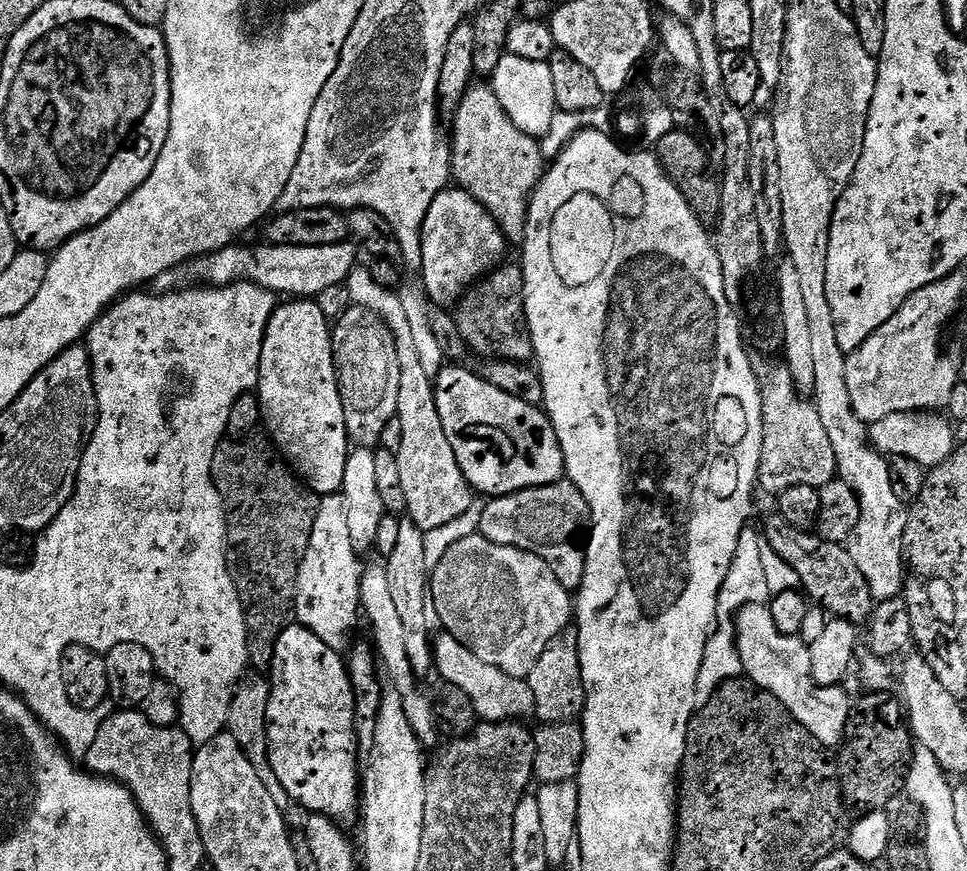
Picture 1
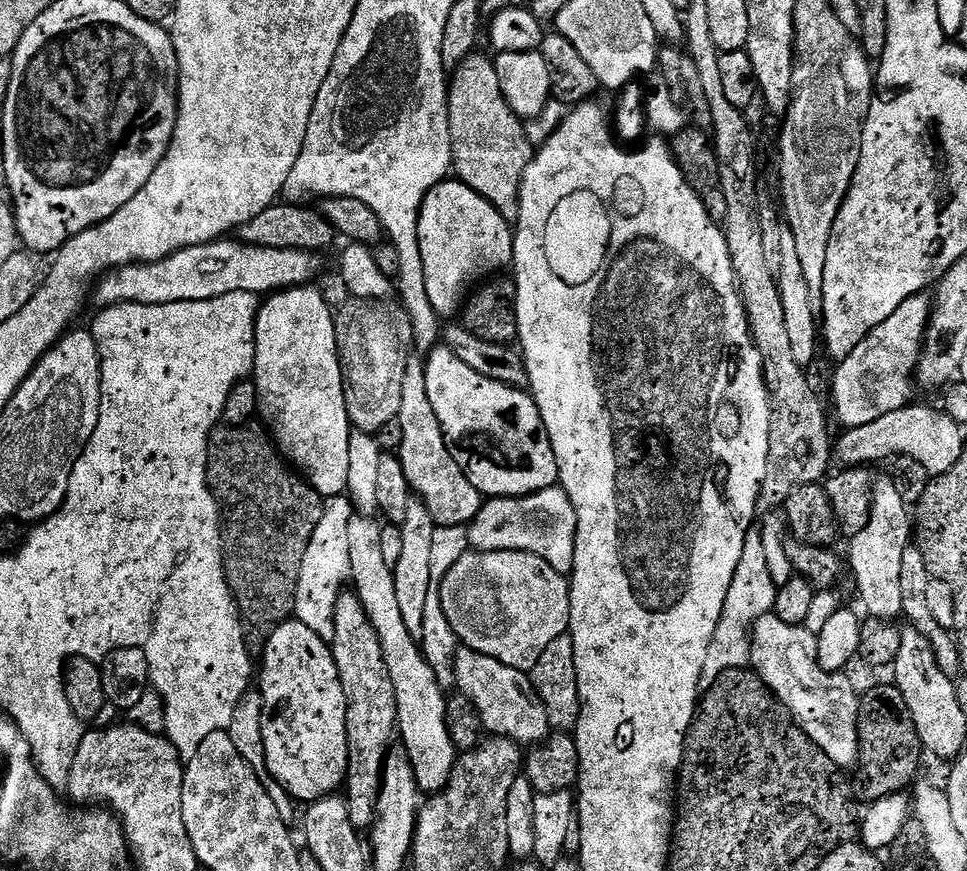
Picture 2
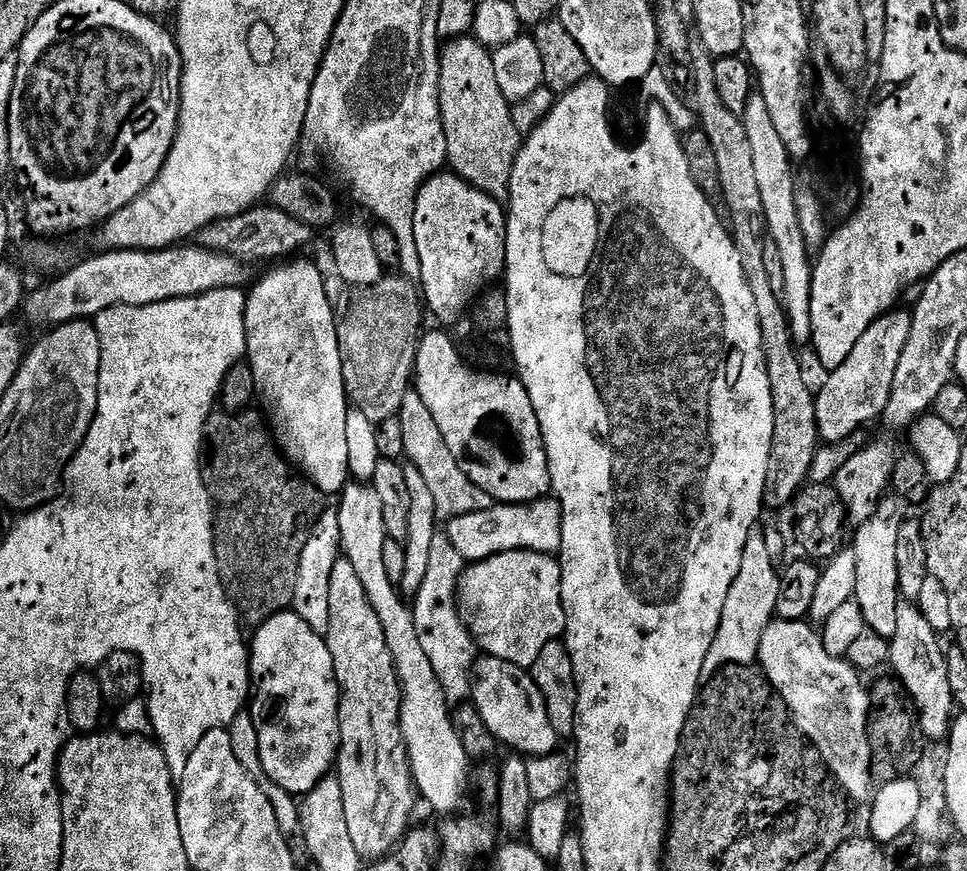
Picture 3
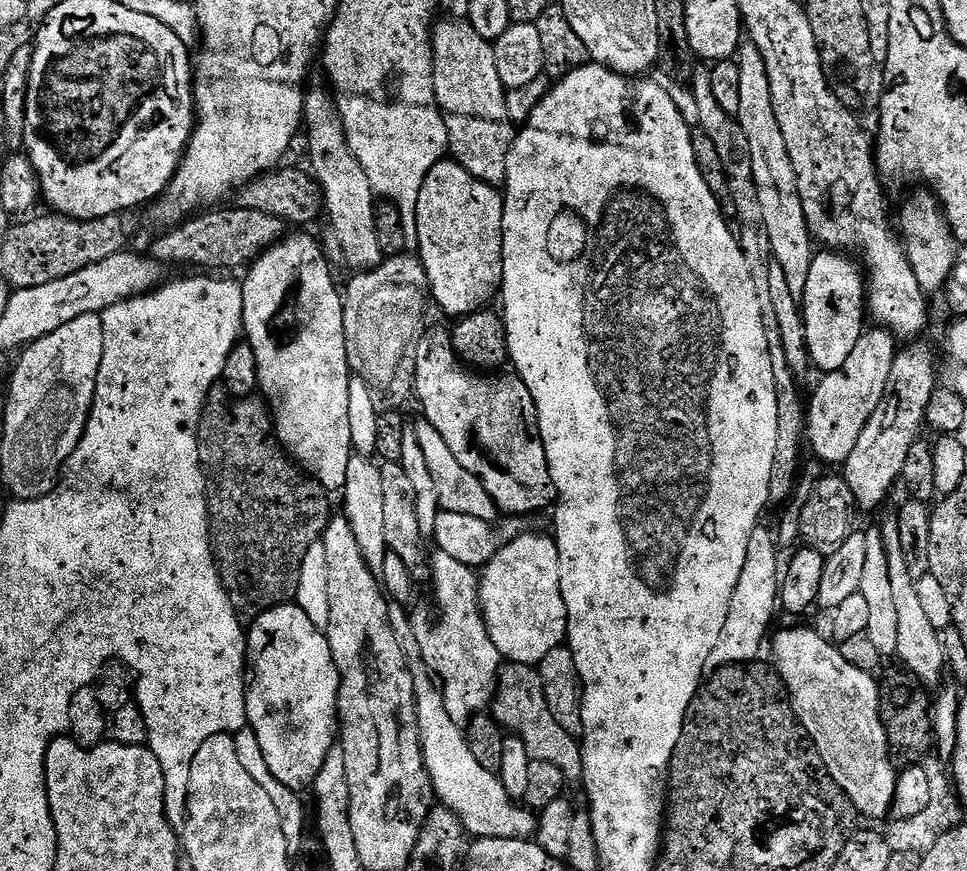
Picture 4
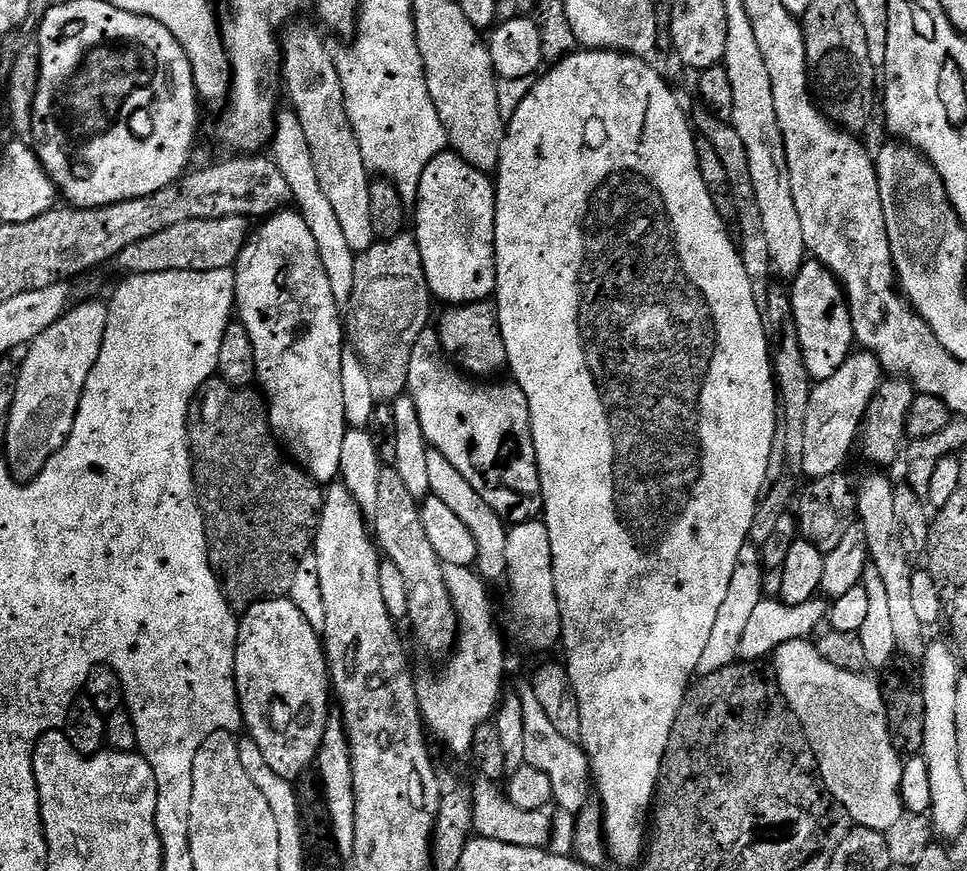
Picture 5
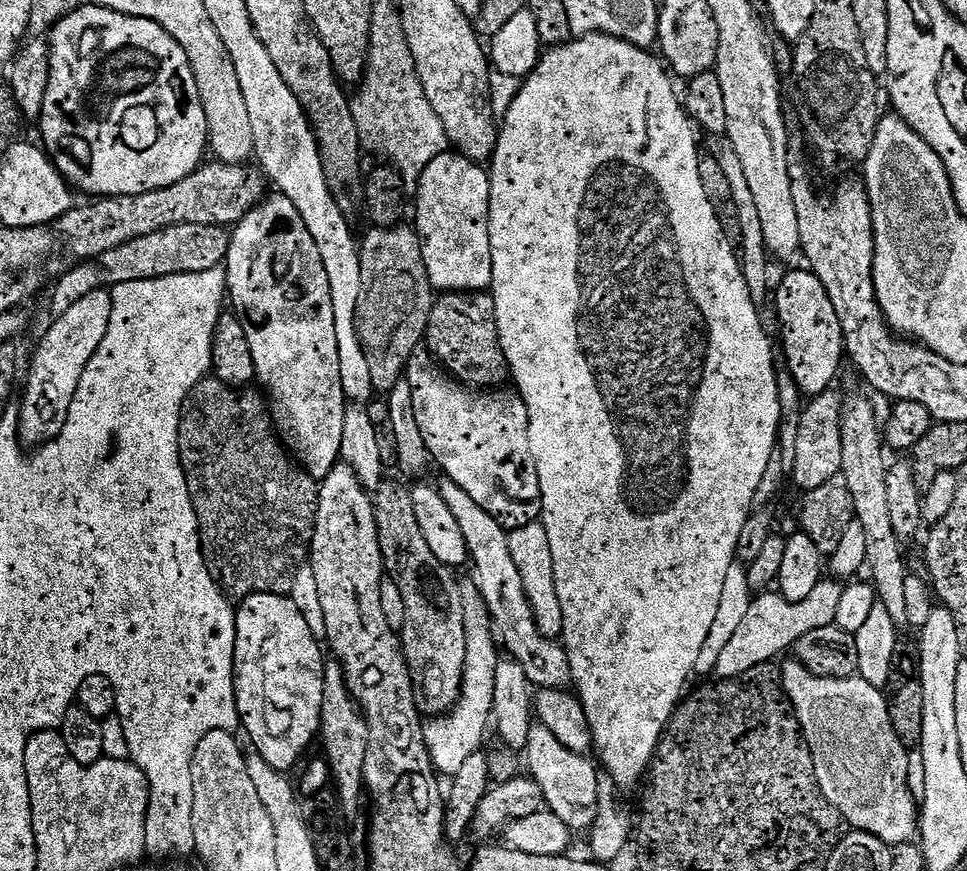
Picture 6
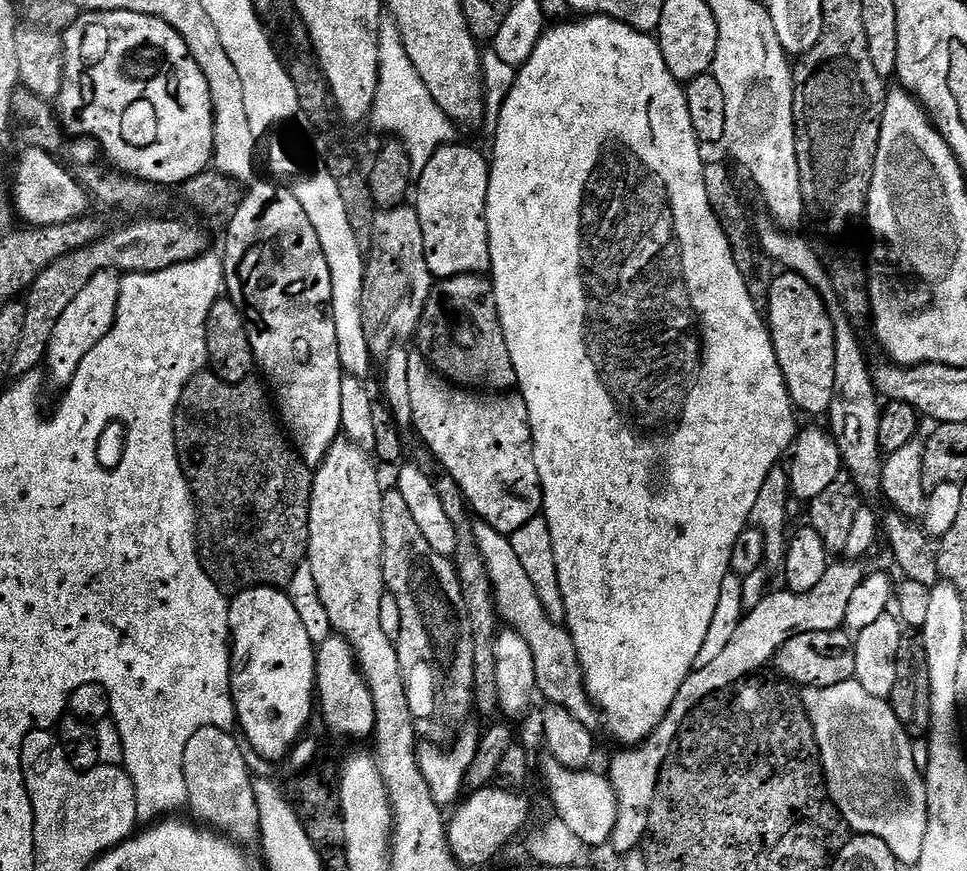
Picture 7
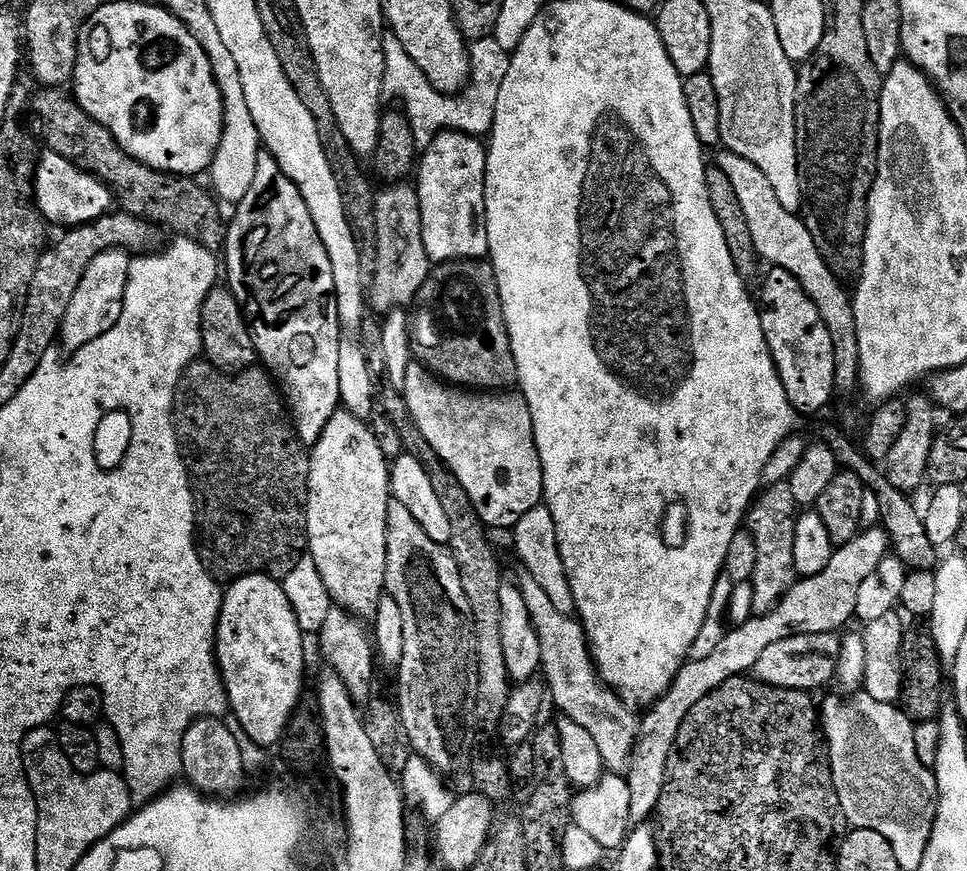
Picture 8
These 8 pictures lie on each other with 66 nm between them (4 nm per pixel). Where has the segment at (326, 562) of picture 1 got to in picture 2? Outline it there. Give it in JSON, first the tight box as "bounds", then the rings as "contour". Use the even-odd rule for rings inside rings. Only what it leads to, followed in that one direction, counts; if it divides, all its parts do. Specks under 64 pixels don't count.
{"bounds":[295,495,354,641],"contour":[[[347,495],[333,496],[325,503],[323,523],[312,540],[311,551],[304,560],[303,579],[300,579],[300,593],[296,595],[295,619],[301,620],[314,634],[331,641],[334,634],[334,610],[346,581],[351,577],[350,538],[348,523],[352,521],[354,509]]]}

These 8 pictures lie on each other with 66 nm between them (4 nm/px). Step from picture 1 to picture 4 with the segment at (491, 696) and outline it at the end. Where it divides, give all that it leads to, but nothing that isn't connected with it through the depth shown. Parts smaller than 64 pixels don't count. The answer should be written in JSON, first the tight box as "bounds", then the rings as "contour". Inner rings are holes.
{"bounds":[490,663,583,781],"contour":[[[505,663],[499,671],[490,712],[500,723],[501,728],[513,736],[522,738],[529,758],[558,766],[565,781],[583,781],[581,741],[577,737],[571,736],[566,730],[562,730],[562,726],[558,726],[558,722],[554,722],[554,714],[550,714],[546,694],[542,690],[540,674],[535,667],[526,664]]]}

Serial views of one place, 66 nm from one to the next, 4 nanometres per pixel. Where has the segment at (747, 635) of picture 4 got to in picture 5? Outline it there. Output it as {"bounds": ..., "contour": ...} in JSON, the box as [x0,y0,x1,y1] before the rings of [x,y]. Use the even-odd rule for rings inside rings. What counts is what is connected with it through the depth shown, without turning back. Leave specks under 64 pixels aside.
{"bounds":[696,546,766,677],"contour":[[[745,546],[742,554],[738,554],[738,562],[734,566],[734,578],[730,578],[730,590],[726,590],[726,599],[718,609],[718,619],[715,620],[714,630],[710,633],[710,642],[706,642],[702,662],[698,662],[696,667],[697,677],[709,676],[737,663],[742,636],[746,634],[746,626],[749,625],[758,602],[766,596],[764,576],[766,576],[766,569],[761,564],[761,549],[755,546]]]}

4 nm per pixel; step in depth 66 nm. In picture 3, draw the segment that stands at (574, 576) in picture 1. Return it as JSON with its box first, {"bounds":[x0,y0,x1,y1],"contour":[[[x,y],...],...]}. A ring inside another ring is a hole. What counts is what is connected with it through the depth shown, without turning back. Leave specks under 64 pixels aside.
{"bounds":[446,498,562,562],"contour":[[[555,498],[529,500],[527,504],[493,503],[491,508],[462,514],[447,521],[446,533],[465,562],[488,560],[503,552],[546,552],[556,554],[562,542],[562,510]]]}

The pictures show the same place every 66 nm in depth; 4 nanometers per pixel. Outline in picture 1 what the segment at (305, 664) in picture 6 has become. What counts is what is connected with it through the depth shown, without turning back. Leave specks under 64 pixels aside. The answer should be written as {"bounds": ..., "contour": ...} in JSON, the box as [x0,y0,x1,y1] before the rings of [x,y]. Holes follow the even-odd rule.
{"bounds":[266,622,362,822],"contour":[[[299,622],[289,624],[279,640],[276,641],[276,653],[272,659],[270,669],[270,683],[272,685],[272,693],[270,694],[270,702],[266,710],[266,718],[268,719],[268,761],[274,770],[274,774],[278,774],[278,782],[282,782],[282,790],[286,790],[286,794],[290,794],[293,805],[305,808],[305,813],[315,814],[317,816],[328,816],[337,822],[345,822],[352,815],[357,815],[358,809],[362,804],[362,772],[356,768],[356,756],[352,751],[356,748],[356,736],[358,737],[358,729],[356,727],[356,695],[352,692],[352,679],[348,677],[348,666],[345,657],[341,655],[337,649],[331,648],[326,642],[322,642],[322,638],[318,638],[309,628],[304,627]]]}

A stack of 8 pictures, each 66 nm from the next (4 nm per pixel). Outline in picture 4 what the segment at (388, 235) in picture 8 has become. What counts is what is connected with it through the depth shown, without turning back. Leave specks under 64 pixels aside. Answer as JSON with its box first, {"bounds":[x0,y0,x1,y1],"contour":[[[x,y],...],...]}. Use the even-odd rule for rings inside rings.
{"bounds":[342,254,430,413],"contour":[[[401,254],[353,276],[342,288],[348,371],[366,384],[377,413],[403,409],[416,382],[418,342],[426,327],[424,307],[430,304],[428,275],[419,255]]]}

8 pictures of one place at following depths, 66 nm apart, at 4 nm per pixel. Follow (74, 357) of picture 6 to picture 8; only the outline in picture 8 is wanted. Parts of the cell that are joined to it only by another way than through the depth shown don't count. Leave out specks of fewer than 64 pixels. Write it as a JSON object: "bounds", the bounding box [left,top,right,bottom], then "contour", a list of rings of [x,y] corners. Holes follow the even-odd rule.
{"bounds":[58,250,129,353],"contour":[[[117,250],[98,254],[94,262],[86,266],[86,274],[82,274],[82,282],[78,282],[78,290],[74,290],[70,306],[64,308],[64,321],[60,324],[58,340],[61,345],[64,343],[68,347],[69,353],[94,342],[94,338],[102,338],[102,334],[106,334],[106,330],[118,322],[124,305],[129,263],[129,253]]]}

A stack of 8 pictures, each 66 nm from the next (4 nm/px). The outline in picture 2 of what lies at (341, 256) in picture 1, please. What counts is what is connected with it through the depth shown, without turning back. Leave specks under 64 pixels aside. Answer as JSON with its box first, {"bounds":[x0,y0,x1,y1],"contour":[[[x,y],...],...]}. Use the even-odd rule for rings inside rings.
{"bounds":[96,238,320,306],"contour":[[[221,238],[178,250],[158,262],[113,268],[99,277],[96,300],[100,306],[177,304],[206,302],[210,298],[222,298],[222,294],[235,292],[271,294],[315,281],[312,279],[320,272],[320,259],[319,255],[302,250],[255,248],[253,244],[245,244],[236,238]]]}

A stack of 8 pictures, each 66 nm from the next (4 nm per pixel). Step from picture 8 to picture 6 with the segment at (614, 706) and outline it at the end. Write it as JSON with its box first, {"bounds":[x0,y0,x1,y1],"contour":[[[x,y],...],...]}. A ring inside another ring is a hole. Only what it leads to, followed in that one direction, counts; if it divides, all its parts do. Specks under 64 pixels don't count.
{"bounds":[438,478,573,689],"contour":[[[447,478],[441,481],[438,484],[440,493],[462,530],[462,538],[466,538],[471,567],[476,567],[474,581],[489,608],[503,647],[508,647],[507,655],[520,663],[522,670],[526,670],[526,678],[537,689],[568,688],[573,683],[568,655],[559,639],[540,633],[532,603],[526,596],[526,586],[522,586],[522,574],[518,574],[518,566],[514,566],[514,558],[510,554],[509,529],[490,518],[490,514],[486,514],[486,510],[482,510],[482,506],[462,490],[462,486]]]}

